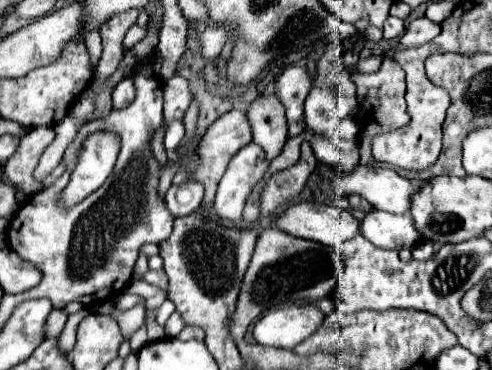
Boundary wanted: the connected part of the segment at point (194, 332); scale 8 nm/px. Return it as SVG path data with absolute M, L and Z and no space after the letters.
M187 325L187 327L177 335L177 339L181 339L181 341L189 341L189 339L203 341L203 337L205 337L205 333L203 333L201 327L189 327L189 325Z

